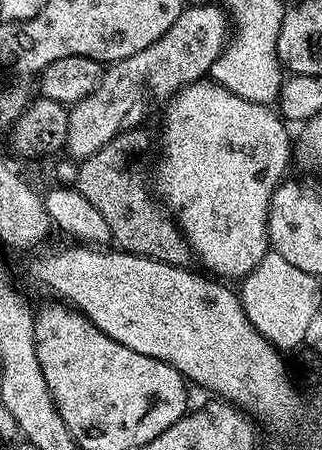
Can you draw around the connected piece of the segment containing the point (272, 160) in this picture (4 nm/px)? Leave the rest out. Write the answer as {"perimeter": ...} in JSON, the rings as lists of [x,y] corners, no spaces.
{"perimeter":[[[211,80],[183,86],[168,99],[163,110],[164,127],[160,130],[160,163],[156,166],[155,197],[170,212],[195,261],[197,258],[209,275],[220,280],[244,279],[270,250],[270,200],[280,183],[285,181],[287,174],[284,173],[294,154],[290,134],[288,138],[289,127],[272,106],[242,100],[242,96],[234,96],[234,92]]]}

